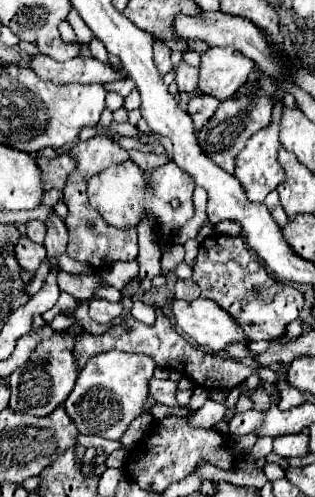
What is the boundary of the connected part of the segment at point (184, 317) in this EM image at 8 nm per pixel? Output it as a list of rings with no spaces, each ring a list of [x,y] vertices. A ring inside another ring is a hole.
[[[205,298],[193,302],[173,300],[171,308],[177,326],[209,352],[223,352],[233,342],[241,342],[243,346],[251,344],[243,330],[239,330],[239,322],[235,322],[235,318],[231,318],[231,314],[227,314],[217,302]]]

